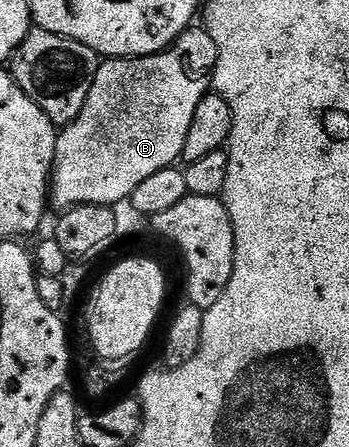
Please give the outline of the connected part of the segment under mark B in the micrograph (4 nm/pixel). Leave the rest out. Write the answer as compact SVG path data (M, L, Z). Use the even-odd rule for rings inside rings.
M194 24L178 37L173 48L160 54L105 59L96 72L88 100L84 100L84 108L80 108L80 116L65 127L56 140L54 166L50 169L49 201L61 208L88 204L117 207L118 202L125 203L130 199L148 176L171 169L184 152L192 115L200 100L211 93L217 55L216 40L212 40L209 29L201 30Z

